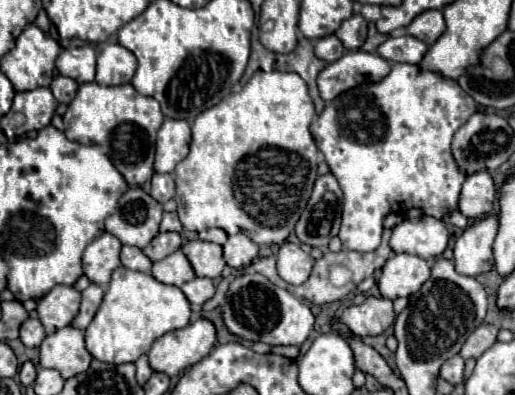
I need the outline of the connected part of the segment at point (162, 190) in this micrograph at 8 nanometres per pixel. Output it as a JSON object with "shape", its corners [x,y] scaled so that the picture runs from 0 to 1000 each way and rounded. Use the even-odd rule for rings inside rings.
{"shape":[[[301,438],[293,453],[293,499],[309,514],[324,514],[340,494],[340,458],[332,443]]]}

